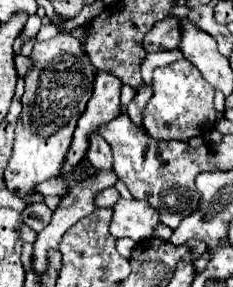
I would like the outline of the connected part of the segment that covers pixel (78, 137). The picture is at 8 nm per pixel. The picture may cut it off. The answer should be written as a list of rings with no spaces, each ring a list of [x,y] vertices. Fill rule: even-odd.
[[[96,72],[94,94],[88,102],[86,112],[78,120],[72,146],[66,154],[62,176],[68,174],[84,158],[88,148],[88,136],[120,114],[120,90],[122,82],[116,76],[112,76],[110,72]]]

